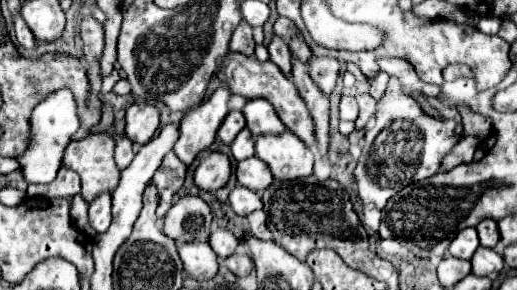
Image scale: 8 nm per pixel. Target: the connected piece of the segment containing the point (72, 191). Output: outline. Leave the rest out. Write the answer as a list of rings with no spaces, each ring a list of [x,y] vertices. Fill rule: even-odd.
[[[61,166],[53,184],[49,184],[49,186],[29,186],[27,194],[29,196],[47,196],[47,198],[67,198],[67,200],[71,200],[73,196],[81,194],[79,176],[73,170]]]

